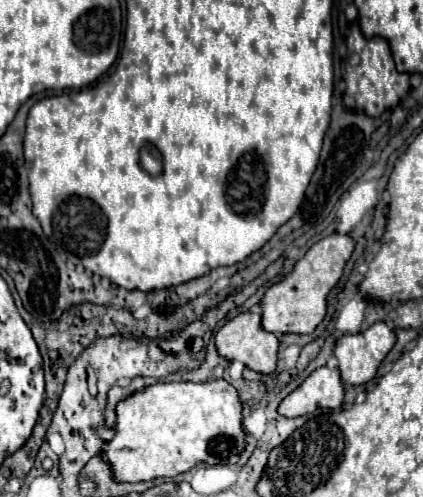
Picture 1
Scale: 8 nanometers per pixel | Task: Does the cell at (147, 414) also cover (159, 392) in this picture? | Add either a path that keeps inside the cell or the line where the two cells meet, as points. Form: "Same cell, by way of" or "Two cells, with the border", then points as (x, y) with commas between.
Same cell, by way of (156, 405)

